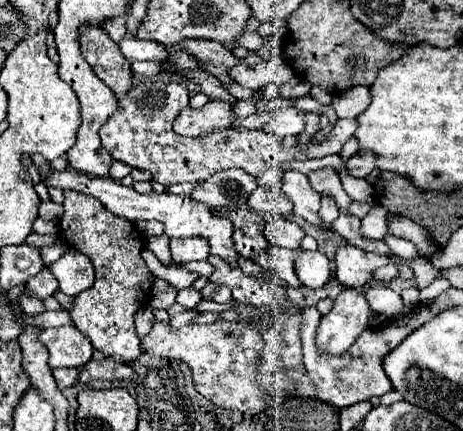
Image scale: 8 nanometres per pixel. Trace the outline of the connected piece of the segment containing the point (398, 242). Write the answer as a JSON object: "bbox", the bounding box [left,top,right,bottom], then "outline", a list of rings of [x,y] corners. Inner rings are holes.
{"bbox":[385,235,421,261],"outline":[[[387,235],[385,243],[389,245],[391,253],[393,253],[395,257],[403,259],[403,261],[415,261],[415,259],[421,257],[417,245],[411,243],[411,241],[407,241],[407,239],[397,239],[397,237],[393,237],[393,235]]]}

